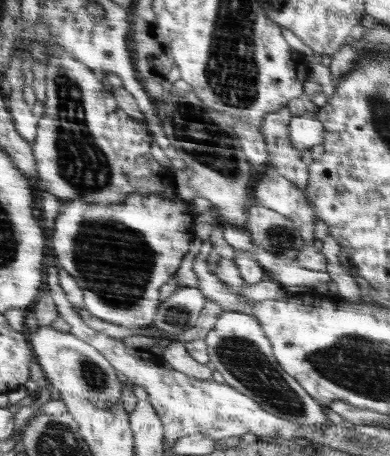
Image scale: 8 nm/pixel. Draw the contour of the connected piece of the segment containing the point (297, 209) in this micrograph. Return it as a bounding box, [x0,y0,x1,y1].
[254,166,315,245]

